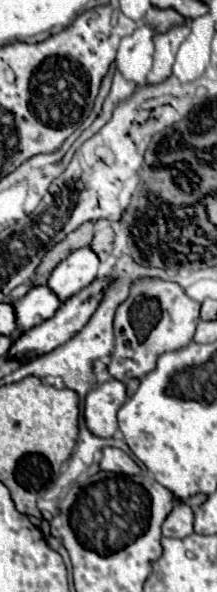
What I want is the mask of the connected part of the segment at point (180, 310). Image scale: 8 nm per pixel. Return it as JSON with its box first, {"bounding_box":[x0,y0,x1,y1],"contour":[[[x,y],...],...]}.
{"bounding_box":[108,278,200,380],"contour":[[[138,278],[130,286],[128,298],[118,306],[114,316],[114,352],[108,364],[116,380],[126,376],[142,378],[156,366],[156,356],[174,352],[192,342],[200,322],[200,302],[186,296],[176,284],[160,278]]]}

